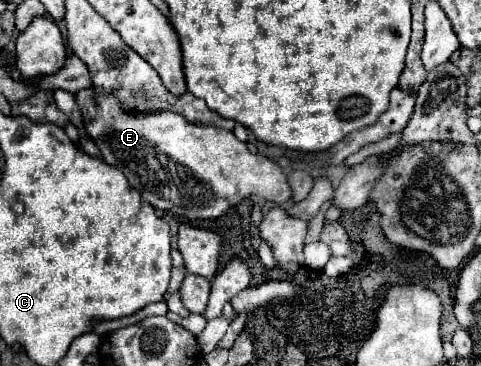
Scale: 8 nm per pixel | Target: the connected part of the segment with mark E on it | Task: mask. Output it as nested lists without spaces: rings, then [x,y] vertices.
[[[82,89],[76,95],[76,103],[84,115],[84,127],[90,139],[100,147],[102,157],[112,167],[122,169],[130,185],[160,211],[172,213],[184,219],[218,219],[236,207],[242,199],[258,195],[272,203],[286,203],[292,197],[288,177],[284,169],[260,153],[250,153],[246,143],[238,141],[232,131],[220,127],[200,127],[188,123],[182,115],[162,111],[154,115],[132,115],[120,111],[120,105],[112,95],[94,95],[90,89]]]

